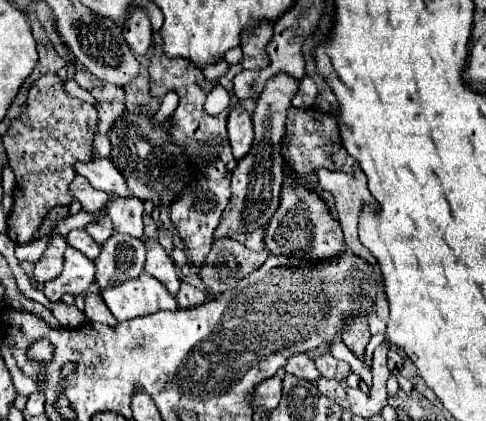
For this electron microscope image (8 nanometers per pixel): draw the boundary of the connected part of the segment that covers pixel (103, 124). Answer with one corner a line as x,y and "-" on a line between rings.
97,102
95,108
97,108
97,114
99,114
97,128
99,128
99,132
103,136
107,136
109,128
113,126
113,122
119,120
121,114
125,112
125,104
123,102

